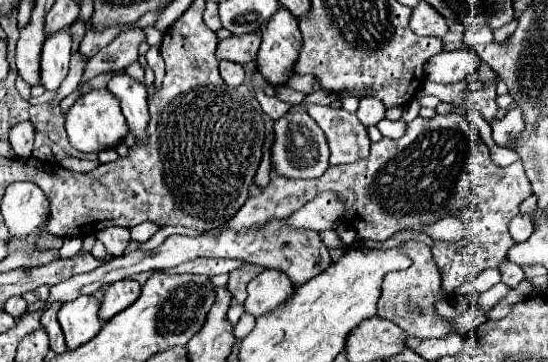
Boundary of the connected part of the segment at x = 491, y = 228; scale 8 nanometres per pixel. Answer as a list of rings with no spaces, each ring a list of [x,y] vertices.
[[[451,112],[451,114],[437,114],[431,120],[425,120],[417,116],[413,122],[407,124],[407,132],[399,140],[383,138],[377,144],[371,144],[371,154],[365,160],[357,160],[353,164],[341,164],[341,166],[329,166],[327,172],[317,180],[291,180],[275,176],[265,186],[263,192],[251,196],[245,206],[225,224],[225,228],[233,228],[237,232],[247,230],[249,226],[269,222],[271,218],[289,218],[295,210],[305,206],[309,200],[315,198],[315,194],[323,190],[337,190],[345,202],[345,220],[355,228],[355,232],[363,238],[385,242],[391,238],[397,230],[411,228],[417,224],[429,224],[439,220],[441,216],[459,216],[461,220],[469,220],[471,234],[461,242],[435,242],[433,258],[437,262],[437,268],[443,276],[443,290],[453,292],[463,282],[471,282],[475,276],[479,276],[485,268],[497,268],[499,262],[507,256],[507,250],[515,246],[515,240],[511,238],[507,226],[513,216],[519,214],[519,204],[529,198],[531,184],[523,172],[523,164],[509,164],[505,168],[497,166],[491,156],[489,148],[481,140],[479,132],[469,124],[465,114]]]

